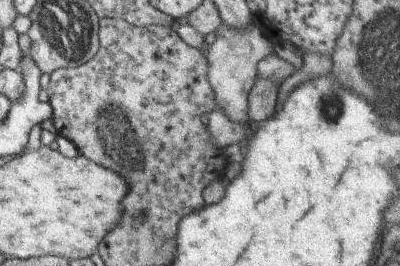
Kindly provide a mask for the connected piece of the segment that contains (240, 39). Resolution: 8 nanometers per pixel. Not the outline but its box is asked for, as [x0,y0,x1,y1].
[206,21,274,125]

